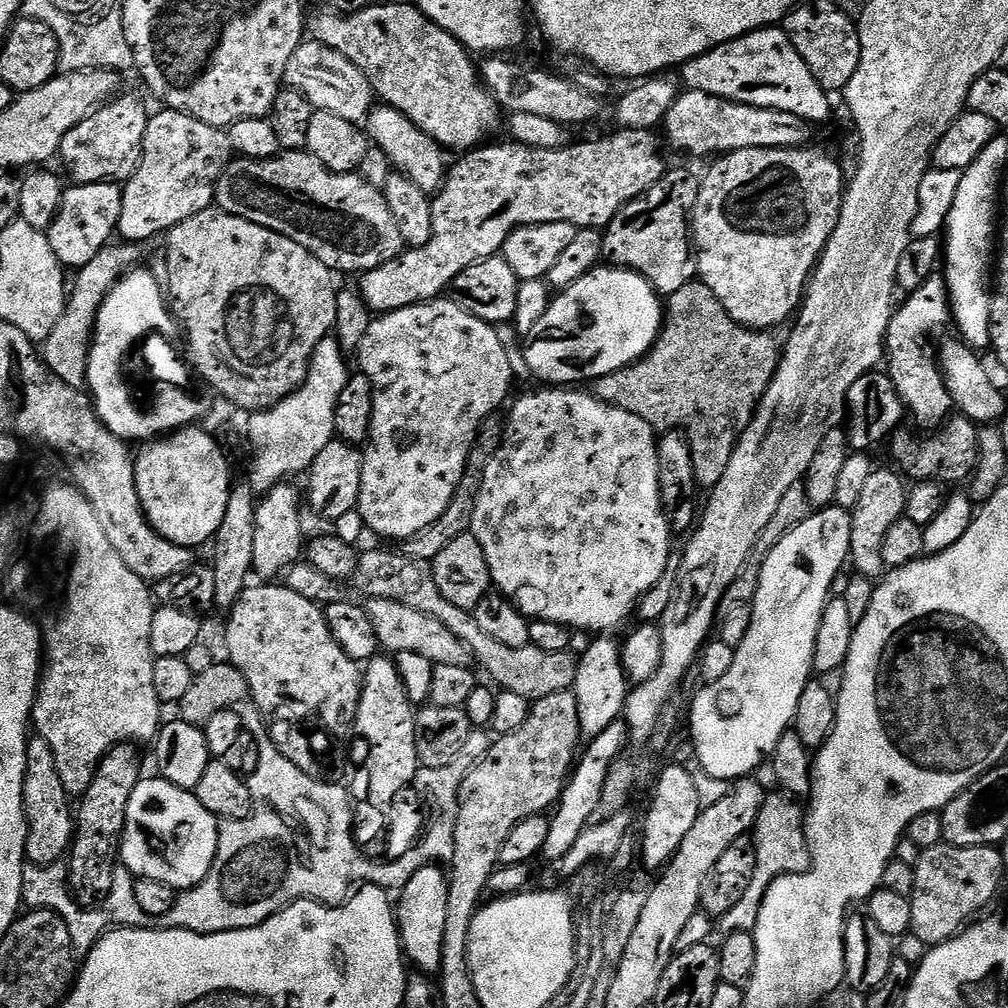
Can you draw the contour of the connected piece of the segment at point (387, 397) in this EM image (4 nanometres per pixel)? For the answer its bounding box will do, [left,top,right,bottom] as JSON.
[358,298,512,542]

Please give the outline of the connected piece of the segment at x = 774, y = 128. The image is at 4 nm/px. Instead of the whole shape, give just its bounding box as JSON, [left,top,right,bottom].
[662,91,813,156]

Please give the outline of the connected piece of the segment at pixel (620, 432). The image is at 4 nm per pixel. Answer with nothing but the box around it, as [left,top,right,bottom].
[470,386,674,634]

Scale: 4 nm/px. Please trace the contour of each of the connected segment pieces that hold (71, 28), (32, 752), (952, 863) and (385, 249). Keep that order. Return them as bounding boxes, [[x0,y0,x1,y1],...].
[[42,7,135,73],[24,735,74,864],[910,842,1004,946],[214,150,406,274]]

